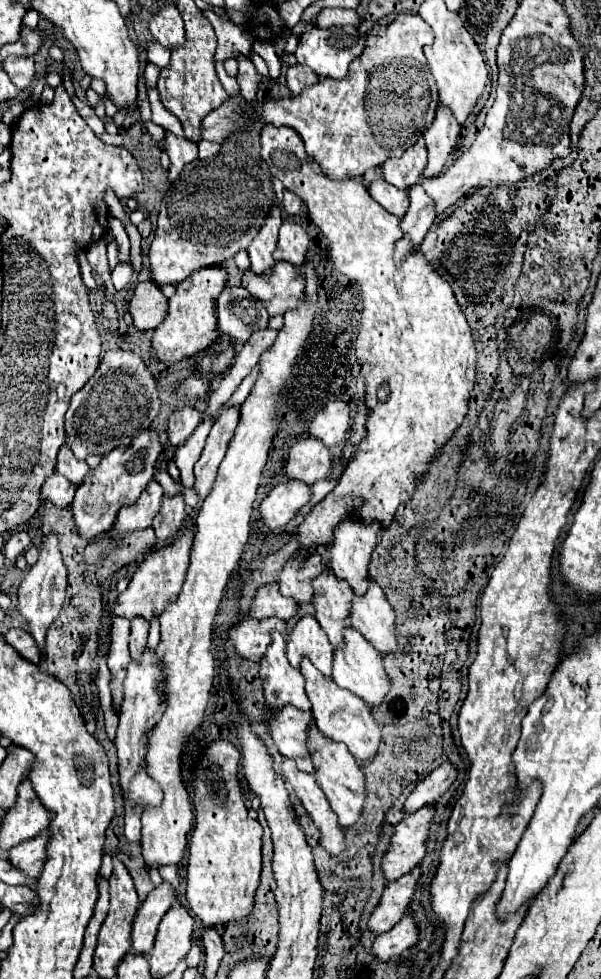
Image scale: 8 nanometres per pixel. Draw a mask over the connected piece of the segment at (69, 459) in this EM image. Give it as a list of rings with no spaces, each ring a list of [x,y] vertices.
[[[64,444],[60,448],[60,454],[58,454],[58,464],[56,464],[56,472],[62,474],[64,478],[68,478],[70,482],[74,482],[76,486],[80,486],[88,474],[88,464],[84,460],[76,460],[70,446]]]

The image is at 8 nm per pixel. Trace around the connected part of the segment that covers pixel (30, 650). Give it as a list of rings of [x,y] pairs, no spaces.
[[[10,628],[6,634],[4,634],[4,640],[22,656],[26,658],[28,662],[34,662],[38,664],[40,662],[40,650],[36,650],[36,644],[32,642],[32,636],[22,630],[22,628]]]

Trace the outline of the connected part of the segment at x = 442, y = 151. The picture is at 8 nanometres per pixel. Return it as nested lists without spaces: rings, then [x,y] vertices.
[[[446,106],[436,108],[436,116],[430,128],[424,132],[424,142],[428,148],[428,166],[422,174],[422,178],[440,174],[444,164],[448,162],[450,152],[456,148],[460,138],[460,126],[452,112],[448,112]]]

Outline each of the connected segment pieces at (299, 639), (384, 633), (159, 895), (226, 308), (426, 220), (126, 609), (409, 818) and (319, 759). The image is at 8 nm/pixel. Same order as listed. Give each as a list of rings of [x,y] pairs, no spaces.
[[[310,614],[302,616],[296,622],[296,626],[288,632],[286,652],[288,652],[288,660],[296,668],[300,660],[308,656],[320,672],[324,672],[326,676],[332,674],[332,646],[324,630],[320,630],[316,618]]]
[[[370,576],[366,578],[368,580],[368,590],[362,594],[362,596],[352,596],[352,604],[350,604],[350,624],[354,628],[358,628],[366,638],[368,642],[374,644],[374,648],[380,652],[380,654],[386,654],[386,652],[394,652],[396,650],[396,636],[394,636],[394,610],[392,606],[388,604],[386,596],[384,596],[384,590],[376,584],[376,580],[372,580]]]
[[[162,882],[158,888],[154,888],[148,894],[148,898],[140,904],[140,908],[134,916],[132,946],[130,946],[128,954],[144,954],[146,956],[152,950],[156,928],[174,900],[176,900],[174,890],[168,882]]]
[[[226,286],[216,300],[218,328],[232,336],[242,346],[254,330],[268,326],[268,312],[260,300],[256,300],[242,286]]]
[[[416,182],[410,188],[410,208],[406,216],[400,220],[402,238],[394,244],[394,256],[392,260],[396,264],[402,264],[404,258],[408,258],[414,250],[418,250],[422,238],[426,236],[428,228],[432,226],[436,218],[436,212],[432,210],[432,198],[422,190],[420,182]]]
[[[188,514],[184,518],[184,524],[178,530],[178,536],[168,546],[158,546],[158,548],[154,546],[152,552],[140,562],[126,592],[118,596],[112,612],[116,616],[126,616],[126,618],[144,616],[146,620],[150,620],[154,614],[160,614],[164,610],[164,602],[168,602],[168,598],[176,598],[176,594],[180,592],[184,574],[188,570],[188,562],[190,562],[192,540],[194,540],[194,522],[192,522],[192,516]]]
[[[424,806],[414,814],[406,814],[402,822],[394,826],[390,846],[382,856],[382,872],[386,882],[394,882],[408,874],[424,858],[424,842],[428,836],[428,824],[434,816],[434,806]]]
[[[316,718],[310,720],[308,726],[308,750],[310,750],[310,758],[314,762],[314,776],[316,776],[316,784],[324,790],[332,810],[338,814],[338,820],[342,826],[352,826],[360,812],[362,812],[362,804],[364,804],[364,774],[356,762],[356,758],[352,758],[352,754],[346,750],[346,746],[342,742],[334,742],[332,738],[328,738],[326,734],[320,734],[320,728],[316,726]]]

